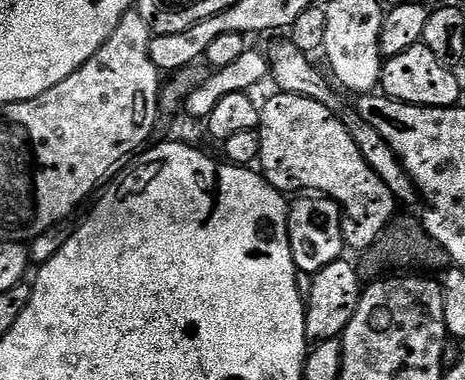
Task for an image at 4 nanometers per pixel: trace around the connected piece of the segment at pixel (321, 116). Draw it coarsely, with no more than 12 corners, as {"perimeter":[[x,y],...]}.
{"perimeter":[[323,104],[261,106],[260,173],[341,208],[368,251],[399,202]]}

